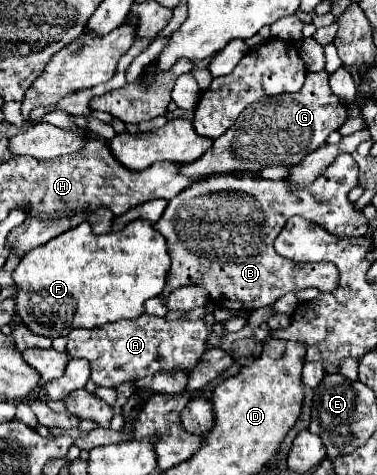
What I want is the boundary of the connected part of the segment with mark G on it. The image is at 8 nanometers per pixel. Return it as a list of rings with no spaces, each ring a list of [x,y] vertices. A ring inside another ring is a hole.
[[[306,73],[304,87],[298,93],[284,93],[284,95],[274,95],[274,97],[264,97],[252,105],[248,105],[236,123],[218,139],[214,139],[214,145],[198,159],[192,163],[186,163],[182,167],[182,173],[192,177],[192,175],[212,175],[212,173],[260,173],[268,165],[296,165],[306,157],[306,153],[312,153],[320,145],[326,143],[328,135],[336,129],[342,127],[342,123],[348,119],[348,105],[340,101],[328,85],[328,73]]]

